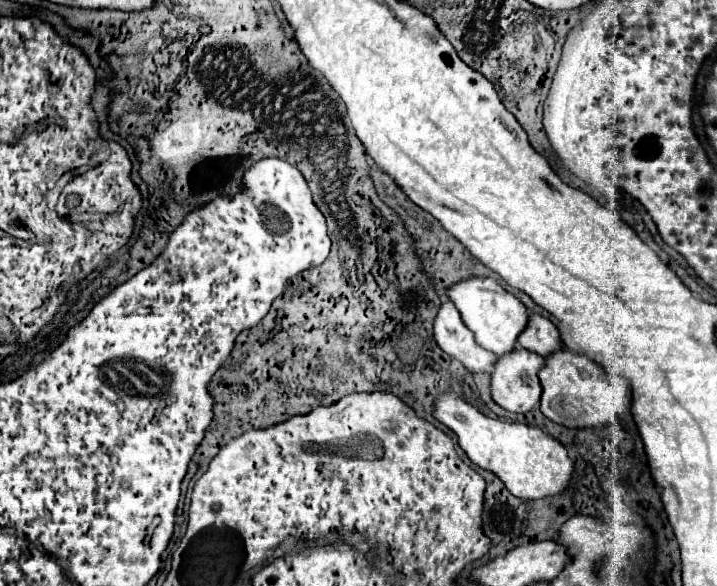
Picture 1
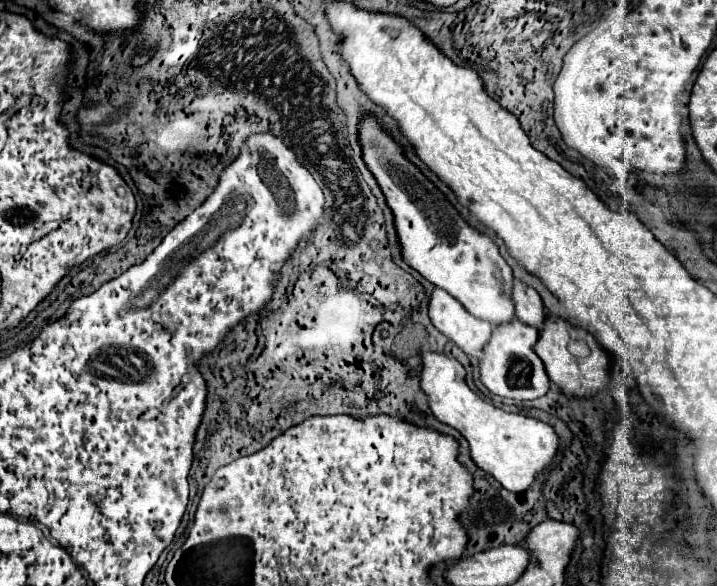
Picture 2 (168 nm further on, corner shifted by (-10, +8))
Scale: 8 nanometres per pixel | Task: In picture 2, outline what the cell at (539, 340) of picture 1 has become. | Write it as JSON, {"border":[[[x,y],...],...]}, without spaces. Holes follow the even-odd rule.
{"border":[[[514,280],[512,300],[514,300],[514,308],[516,308],[516,318],[528,326],[540,328],[540,324],[546,318],[546,308],[544,308],[538,292],[534,288],[526,286],[524,282]]]}

